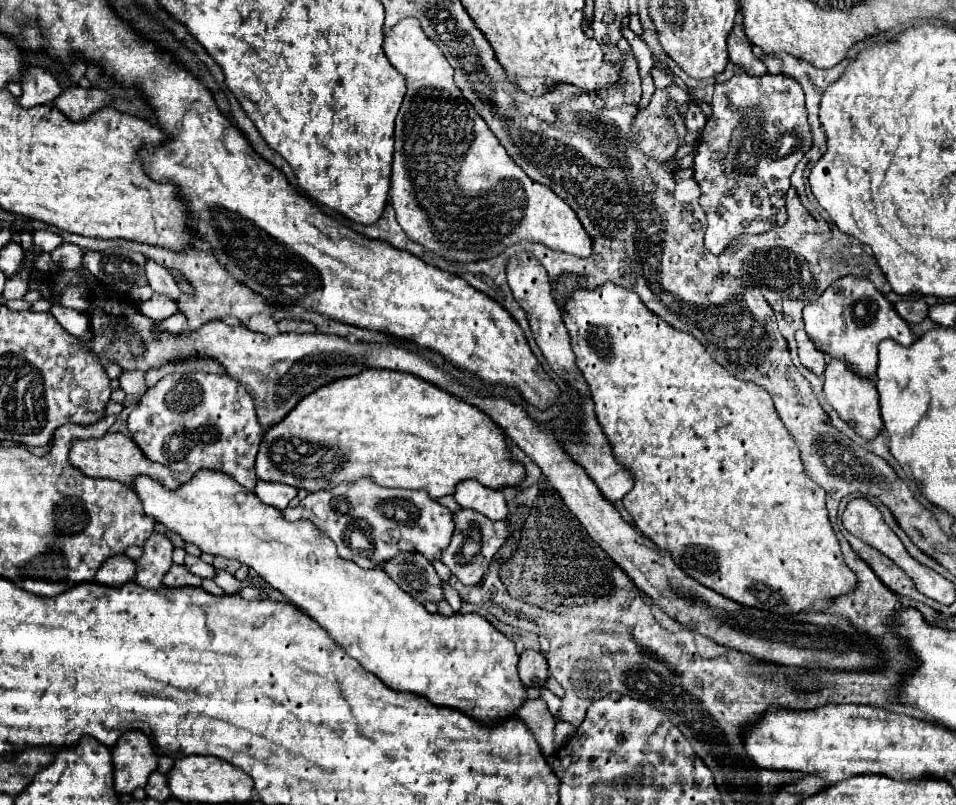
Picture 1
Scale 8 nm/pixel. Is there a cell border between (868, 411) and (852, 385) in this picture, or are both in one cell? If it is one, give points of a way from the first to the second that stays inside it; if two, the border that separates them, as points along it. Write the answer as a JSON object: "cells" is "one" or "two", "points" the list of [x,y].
{"cells":"one","points":[[872,408]]}

